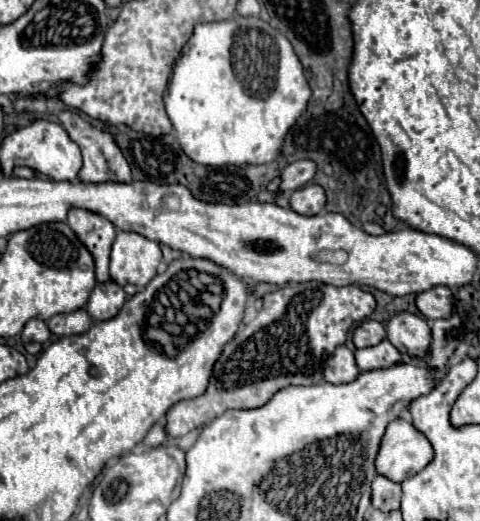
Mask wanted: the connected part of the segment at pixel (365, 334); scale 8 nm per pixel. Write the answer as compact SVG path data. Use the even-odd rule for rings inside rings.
M365 321L355 329L353 343L357 349L363 349L363 347L373 347L373 345L381 343L381 339L385 339L385 337L387 337L387 331L385 331L383 323Z

